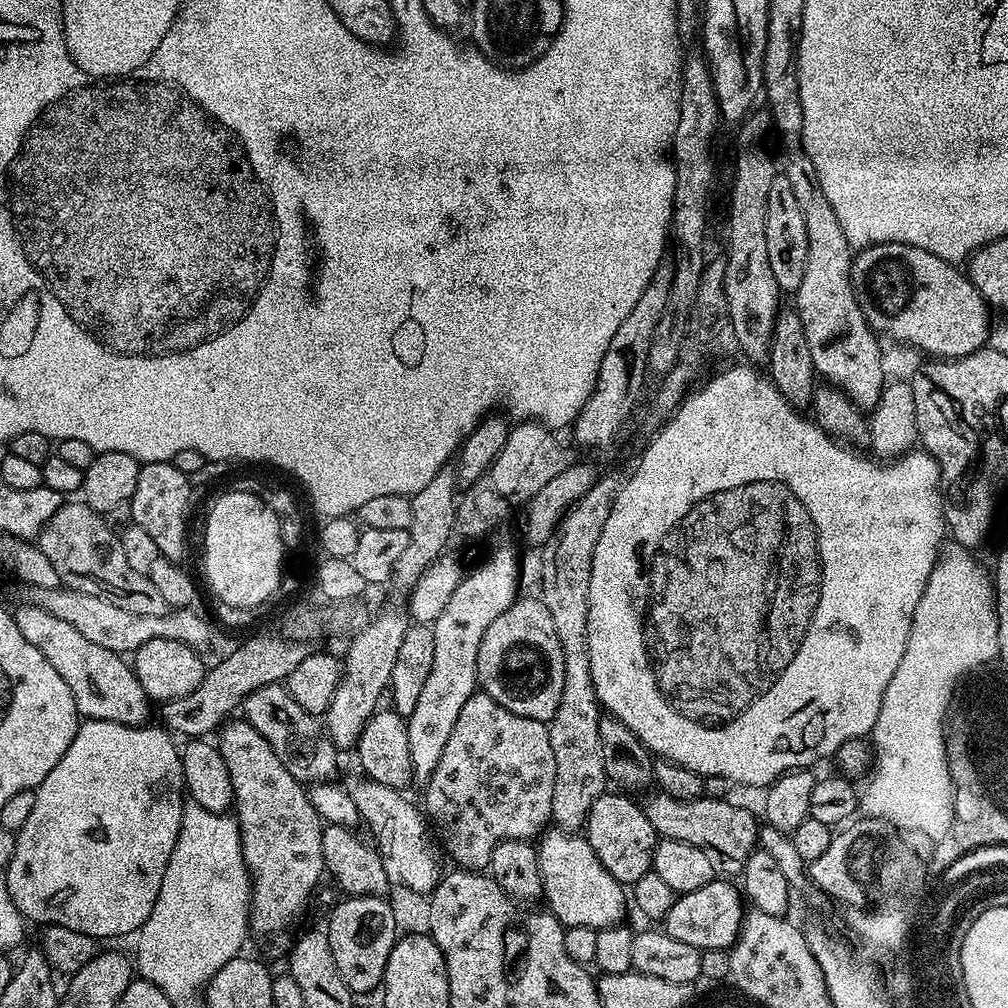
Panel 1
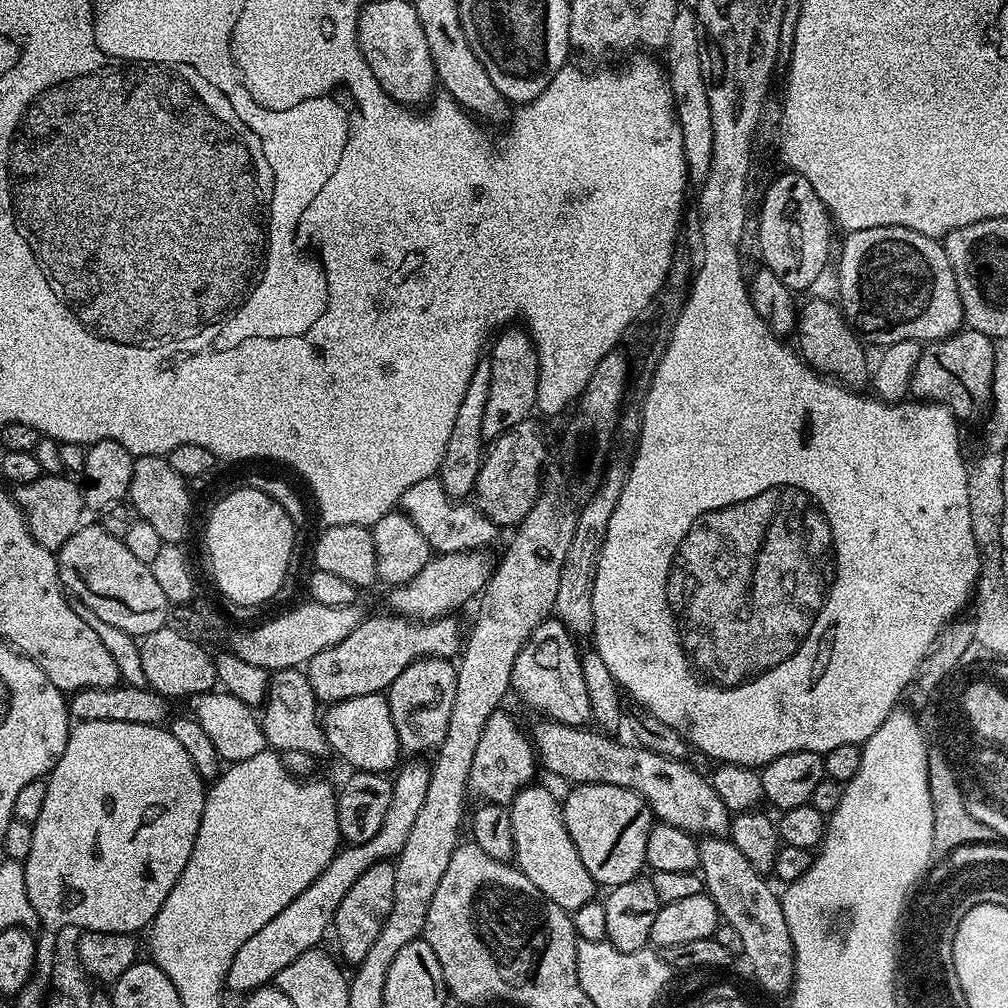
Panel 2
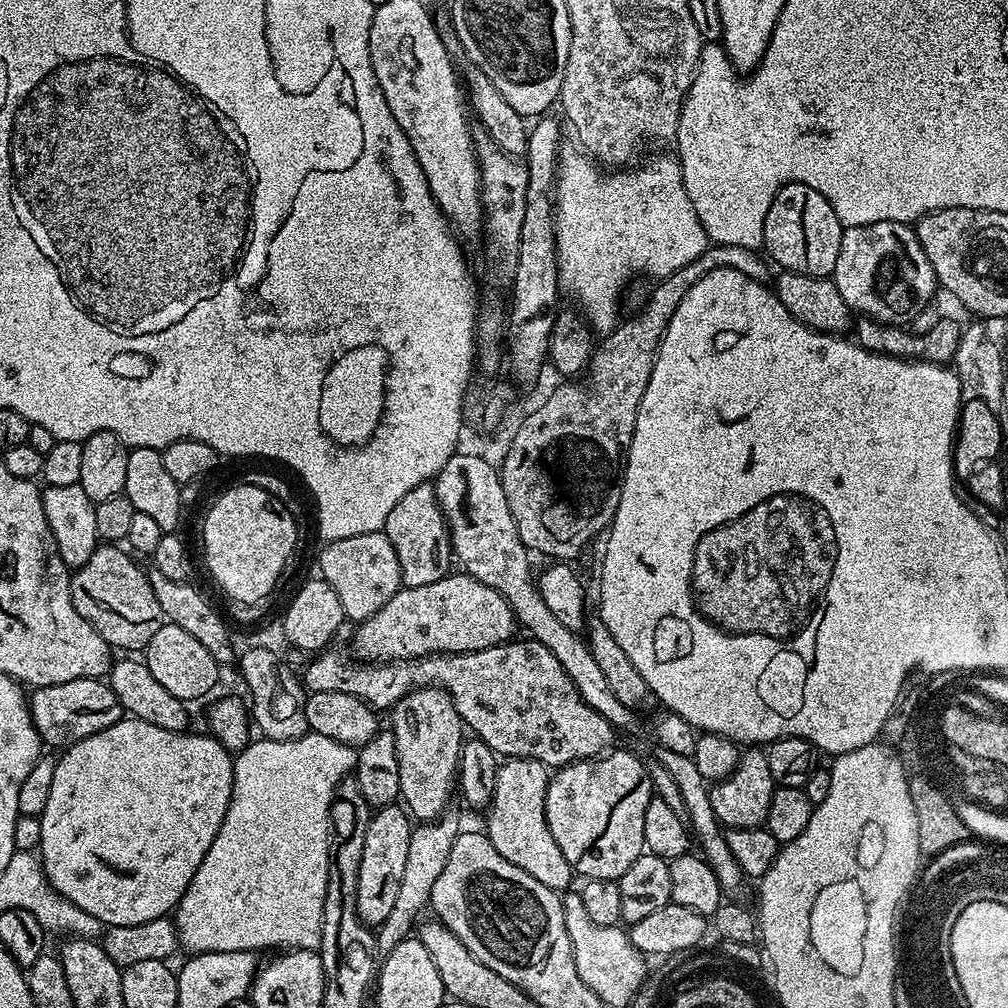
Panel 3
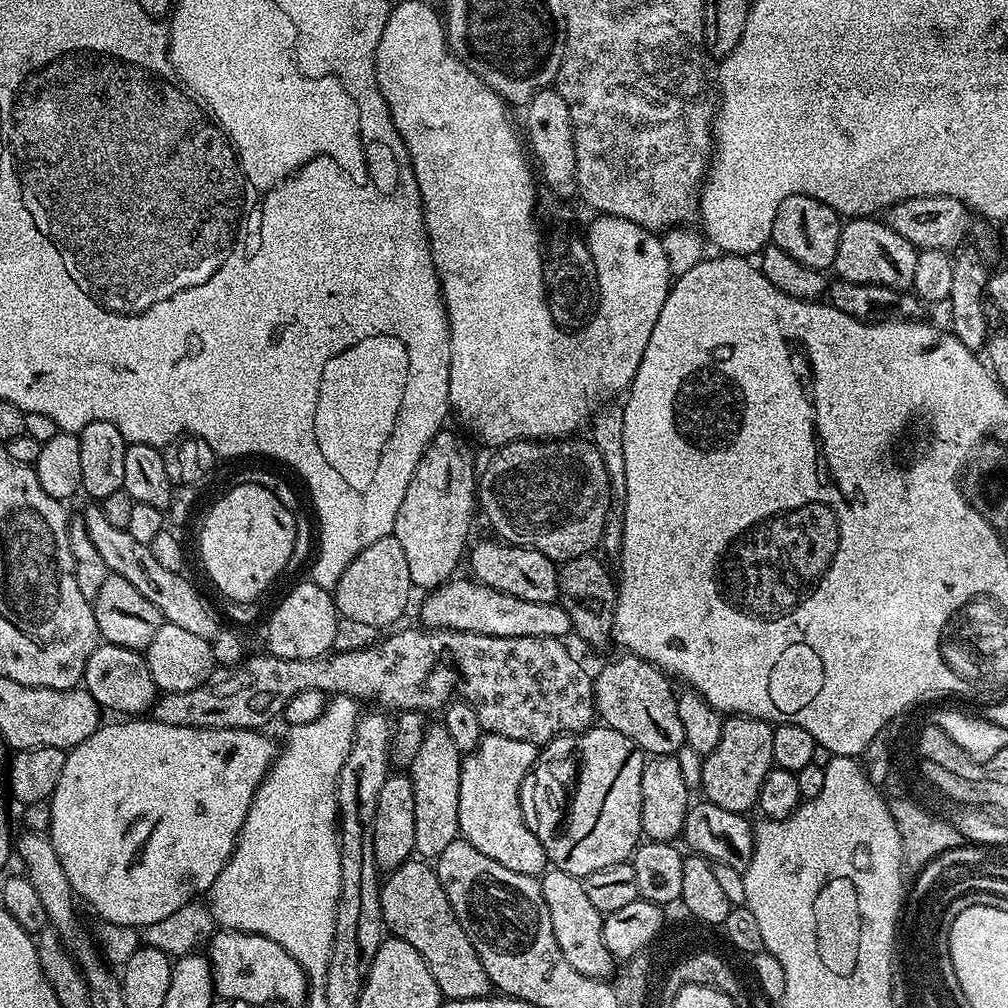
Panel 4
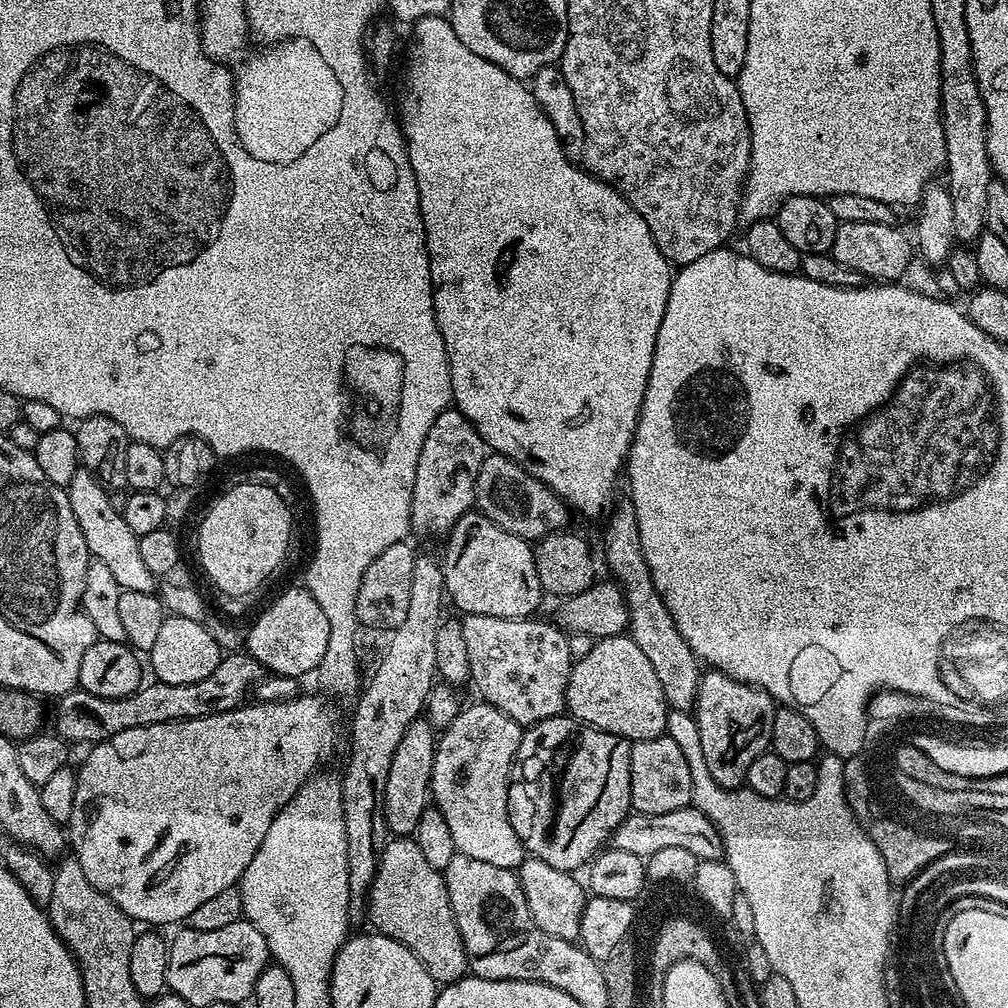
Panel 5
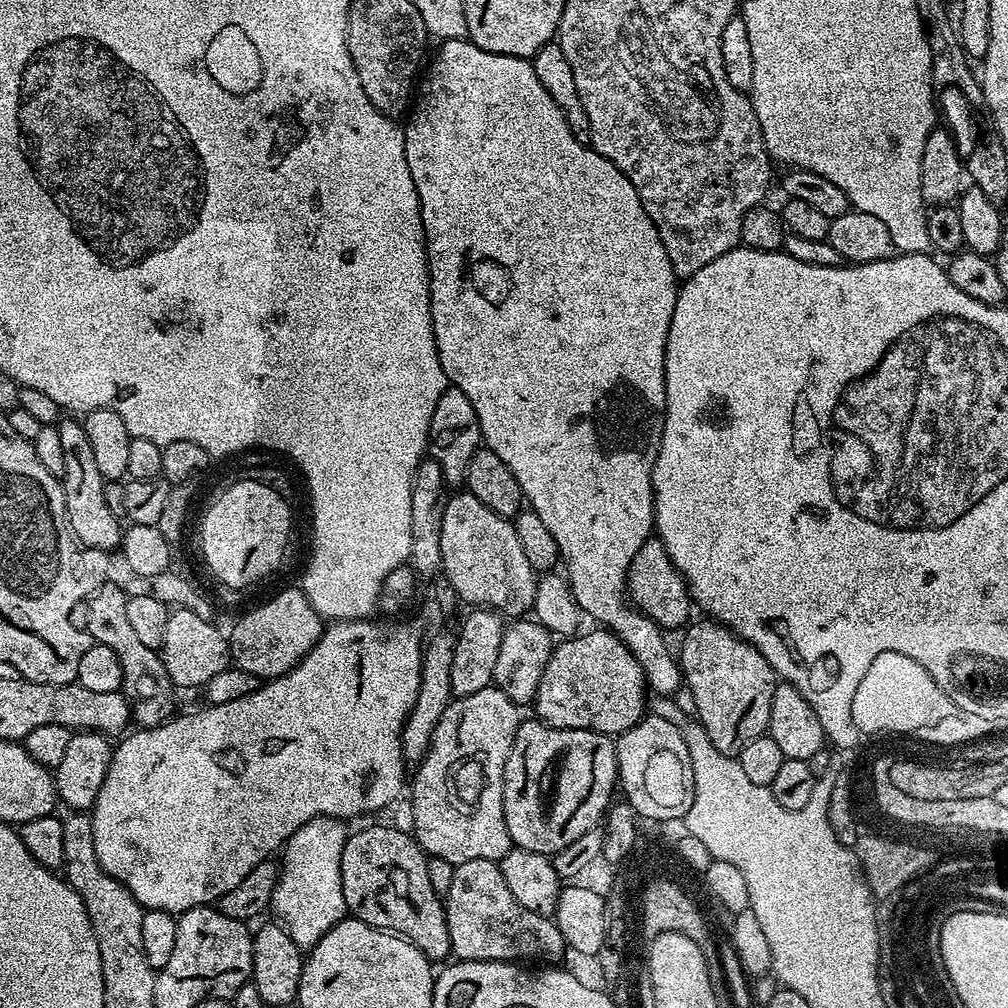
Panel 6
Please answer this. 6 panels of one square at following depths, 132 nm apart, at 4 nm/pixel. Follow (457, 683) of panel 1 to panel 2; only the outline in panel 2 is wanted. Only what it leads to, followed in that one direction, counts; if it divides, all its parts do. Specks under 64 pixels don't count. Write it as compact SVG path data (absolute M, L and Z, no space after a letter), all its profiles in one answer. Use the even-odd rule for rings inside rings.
M408 758L399 765L392 780L390 806L386 809L386 818L382 818L382 830L378 830L378 834L366 842L341 847L322 870L322 874L318 874L318 878L314 878L314 882L310 882L310 886L306 886L306 890L302 890L302 894L298 894L298 898L294 898L294 902L290 902L286 910L282 910L282 914L270 918L270 922L266 922L266 926L262 926L258 934L253 934L240 947L238 954L234 954L226 981L229 989L251 994L256 988L273 983L278 973L286 970L286 966L290 966L294 958L317 947L327 932L329 935L338 906L342 898L346 898L346 890L350 890L350 886L354 886L354 882L358 882L358 878L362 878L362 874L366 874L370 866L399 857L406 846L406 838L410 838L410 829L418 819L418 813L422 811L422 802L426 802L426 790L430 786L431 767L420 760L423 759Z

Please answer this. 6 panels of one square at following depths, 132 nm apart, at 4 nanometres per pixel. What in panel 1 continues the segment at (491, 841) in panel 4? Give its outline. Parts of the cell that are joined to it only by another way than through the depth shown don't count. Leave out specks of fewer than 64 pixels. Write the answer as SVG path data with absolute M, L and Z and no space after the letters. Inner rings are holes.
M555 826L549 827L536 844L538 866L542 870L543 899L548 900L547 911L554 913L561 924L572 927L590 927L597 930L615 928L624 916L625 885L619 884L598 862L598 854L587 838Z

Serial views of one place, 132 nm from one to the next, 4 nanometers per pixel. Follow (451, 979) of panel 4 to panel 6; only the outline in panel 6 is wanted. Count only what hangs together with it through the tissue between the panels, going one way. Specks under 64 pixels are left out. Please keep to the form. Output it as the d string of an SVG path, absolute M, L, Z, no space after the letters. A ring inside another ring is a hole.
M372 824L361 832L353 831L342 850L342 894L346 898L348 912L355 919L366 922L371 928L382 928L404 937L430 962L447 961L452 956L452 943L444 913L445 901L441 893L430 886L428 856L424 849L416 841L415 835L405 832L400 828L391 828L388 824Z

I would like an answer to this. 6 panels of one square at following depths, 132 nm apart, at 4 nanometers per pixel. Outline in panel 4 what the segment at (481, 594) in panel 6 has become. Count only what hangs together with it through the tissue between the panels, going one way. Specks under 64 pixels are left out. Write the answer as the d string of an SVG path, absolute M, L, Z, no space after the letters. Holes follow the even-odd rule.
M480 540L471 545L466 556L466 564L472 567L471 579L478 584L485 584L499 592L514 594L514 598L526 598L526 602L550 602L557 603L560 598L560 570L556 561L551 560L546 554L532 548L517 548L516 545L507 542L495 542Z

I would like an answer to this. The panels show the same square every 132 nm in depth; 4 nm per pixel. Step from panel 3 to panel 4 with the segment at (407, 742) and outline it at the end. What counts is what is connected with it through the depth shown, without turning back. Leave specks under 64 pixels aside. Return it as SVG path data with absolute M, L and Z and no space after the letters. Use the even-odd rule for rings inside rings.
M429 723L418 754L410 769L414 786L414 846L415 855L425 861L434 862L460 836L458 826L458 782L462 753L450 734L446 734L443 723Z

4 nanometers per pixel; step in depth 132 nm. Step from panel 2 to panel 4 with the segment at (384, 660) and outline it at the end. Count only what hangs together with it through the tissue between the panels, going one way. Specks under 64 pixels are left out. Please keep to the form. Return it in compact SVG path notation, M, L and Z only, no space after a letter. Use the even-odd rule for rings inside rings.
M453 578L425 595L428 597L420 608L421 622L419 621L425 629L449 628L455 632L490 634L498 638L529 636L555 640L567 637L572 632L570 614L566 614L566 610L558 602L526 602L526 598L514 598L514 594L499 592L485 584L478 584L471 578L460 579Z

